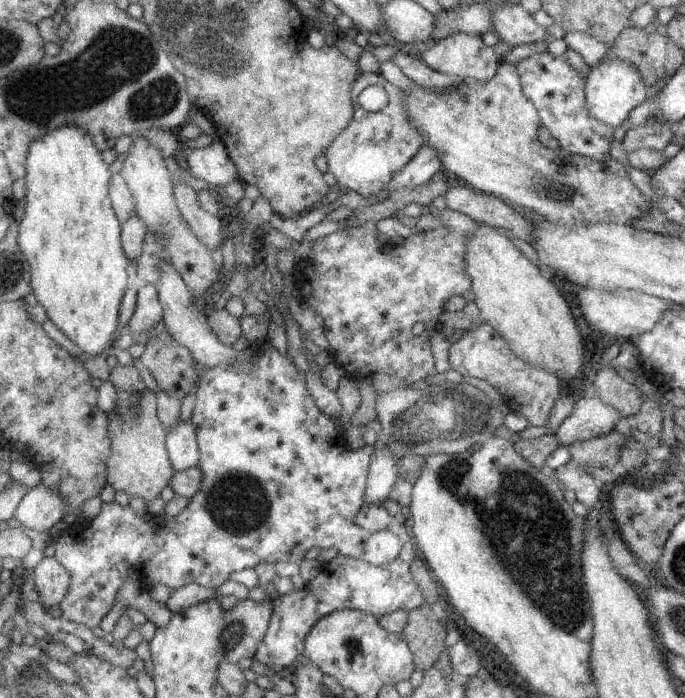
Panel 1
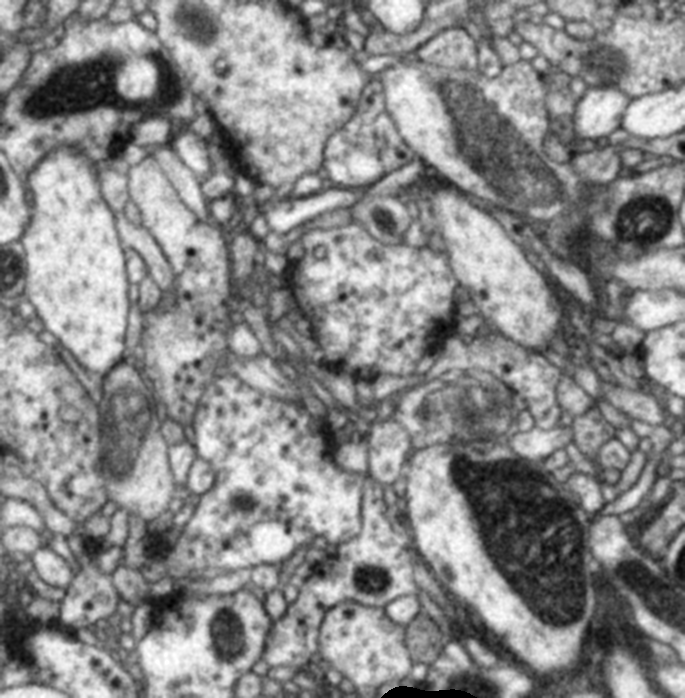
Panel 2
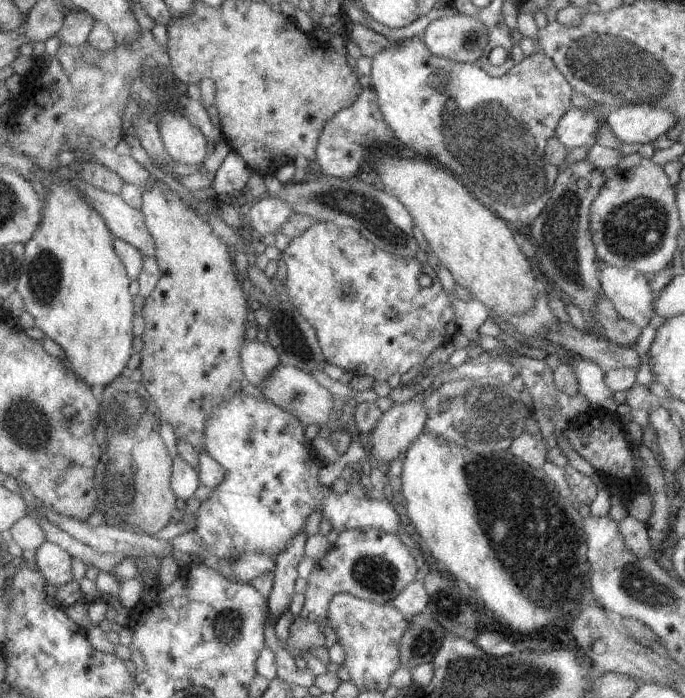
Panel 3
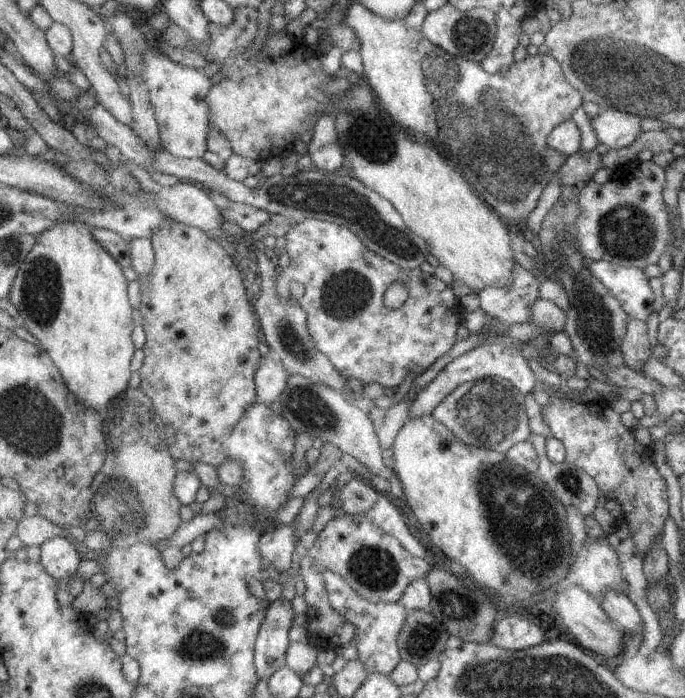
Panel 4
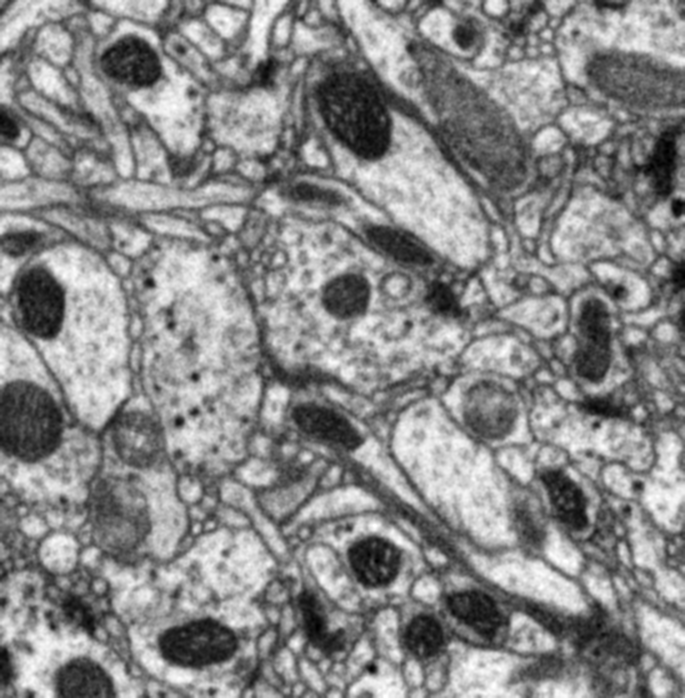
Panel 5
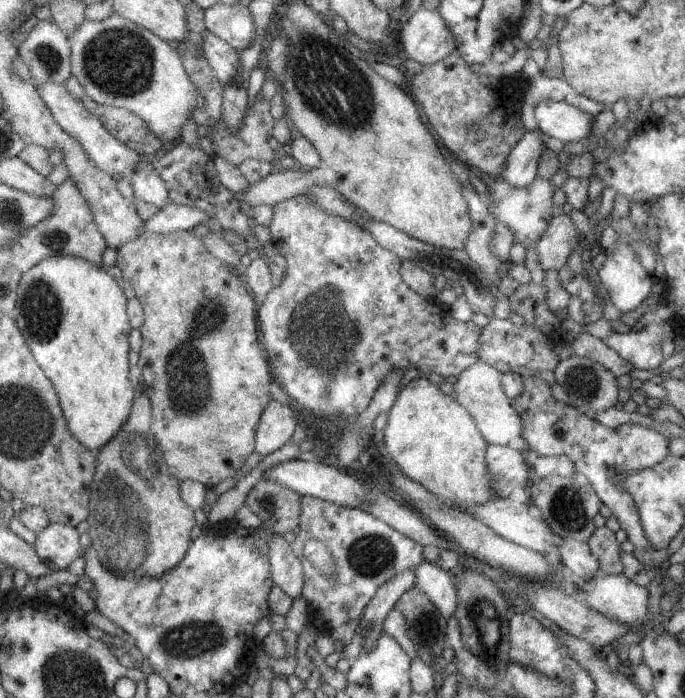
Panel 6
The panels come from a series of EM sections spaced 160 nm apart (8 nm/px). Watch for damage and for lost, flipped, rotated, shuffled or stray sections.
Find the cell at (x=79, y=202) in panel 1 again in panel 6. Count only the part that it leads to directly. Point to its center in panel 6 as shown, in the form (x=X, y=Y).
(x=75, y=316)

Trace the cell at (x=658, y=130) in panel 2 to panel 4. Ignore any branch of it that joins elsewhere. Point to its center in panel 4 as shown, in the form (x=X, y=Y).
(x=618, y=130)

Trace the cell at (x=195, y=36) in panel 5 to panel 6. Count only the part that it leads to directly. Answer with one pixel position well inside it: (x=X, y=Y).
(x=225, y=59)

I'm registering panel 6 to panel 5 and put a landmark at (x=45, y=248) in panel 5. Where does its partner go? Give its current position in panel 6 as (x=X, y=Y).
(x=45, y=248)

